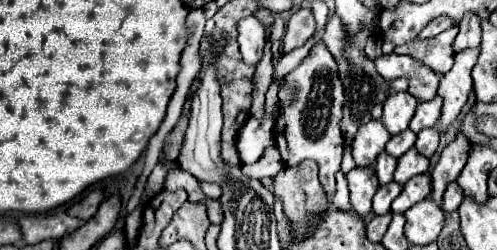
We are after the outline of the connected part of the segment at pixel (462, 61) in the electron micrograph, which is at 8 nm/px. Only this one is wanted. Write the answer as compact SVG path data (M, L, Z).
M465 49L465 53L457 53L451 71L441 77L441 85L437 91L443 97L443 113L441 113L443 117L437 123L437 129L441 133L451 125L451 121L455 121L455 117L459 115L461 107L469 97L469 91L473 87L471 69L477 61L477 55L479 49Z

